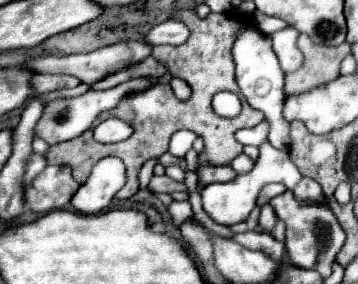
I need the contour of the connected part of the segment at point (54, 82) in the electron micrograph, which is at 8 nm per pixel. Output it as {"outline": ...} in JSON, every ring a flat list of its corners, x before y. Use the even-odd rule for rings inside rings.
{"outline":[[35,75,31,77,31,87,37,93,49,93,49,91,57,91,63,87,77,87,79,81,77,77,69,77,69,75]]}

